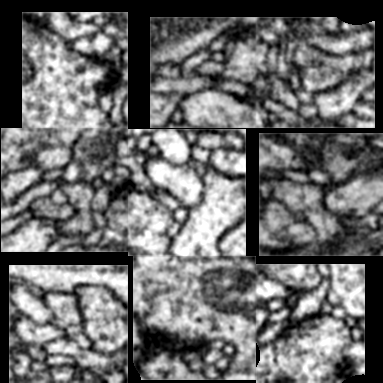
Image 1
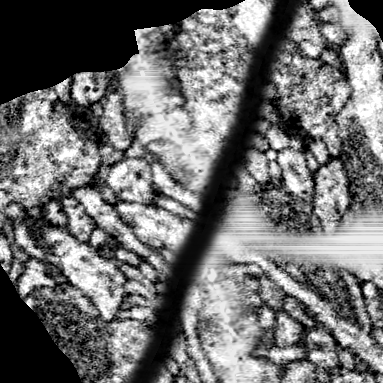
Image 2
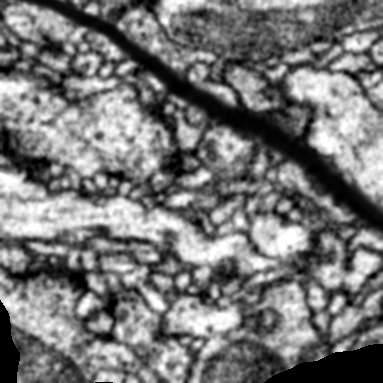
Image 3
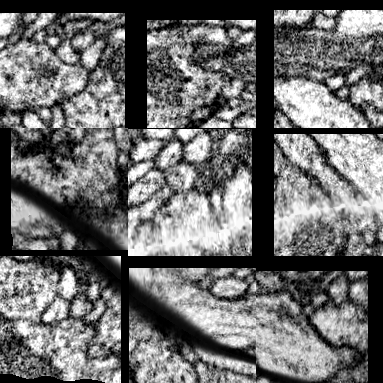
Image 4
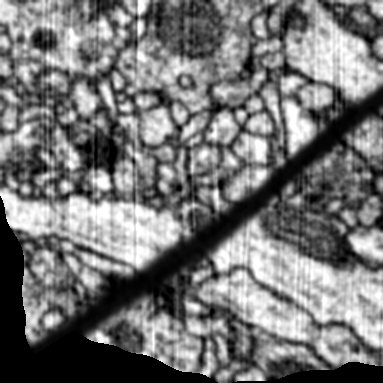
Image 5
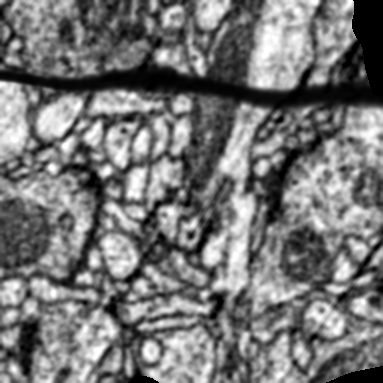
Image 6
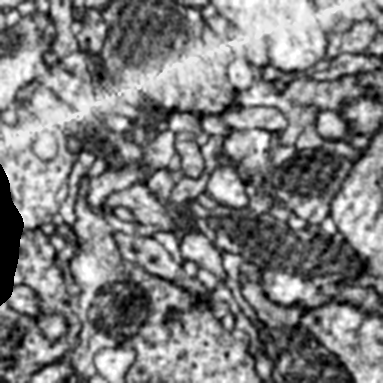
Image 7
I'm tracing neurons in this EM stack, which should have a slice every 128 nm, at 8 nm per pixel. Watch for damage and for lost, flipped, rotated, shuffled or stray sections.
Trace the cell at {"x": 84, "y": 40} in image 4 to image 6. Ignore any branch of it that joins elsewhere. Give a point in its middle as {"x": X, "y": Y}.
{"x": 9, "y": 290}

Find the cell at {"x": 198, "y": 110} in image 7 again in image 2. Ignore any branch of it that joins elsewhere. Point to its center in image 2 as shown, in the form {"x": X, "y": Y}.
{"x": 311, "y": 93}

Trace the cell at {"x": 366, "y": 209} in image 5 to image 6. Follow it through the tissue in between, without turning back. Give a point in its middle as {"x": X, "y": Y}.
{"x": 173, "y": 17}

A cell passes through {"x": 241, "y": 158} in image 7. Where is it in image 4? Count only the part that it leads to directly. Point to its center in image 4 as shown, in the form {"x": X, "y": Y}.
{"x": 183, "y": 178}

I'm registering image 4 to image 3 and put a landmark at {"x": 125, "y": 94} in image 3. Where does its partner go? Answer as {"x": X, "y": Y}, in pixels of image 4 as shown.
{"x": 97, "y": 136}

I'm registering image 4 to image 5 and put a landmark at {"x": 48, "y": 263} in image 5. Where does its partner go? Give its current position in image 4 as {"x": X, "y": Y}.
{"x": 45, "y": 243}

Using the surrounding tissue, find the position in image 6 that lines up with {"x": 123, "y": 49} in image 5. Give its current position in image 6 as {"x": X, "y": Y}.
{"x": 50, "y": 294}

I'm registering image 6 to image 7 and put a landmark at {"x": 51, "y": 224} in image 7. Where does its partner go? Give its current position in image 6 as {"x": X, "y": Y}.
{"x": 224, "y": 335}

